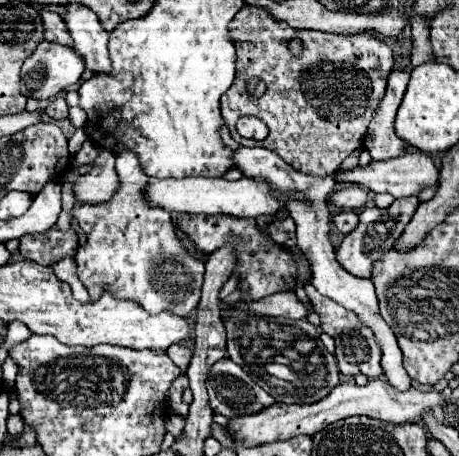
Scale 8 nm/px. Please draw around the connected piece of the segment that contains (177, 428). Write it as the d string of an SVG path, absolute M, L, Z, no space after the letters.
M171 412L166 422L166 430L170 432L175 438L181 435L185 426L185 419L178 414Z

